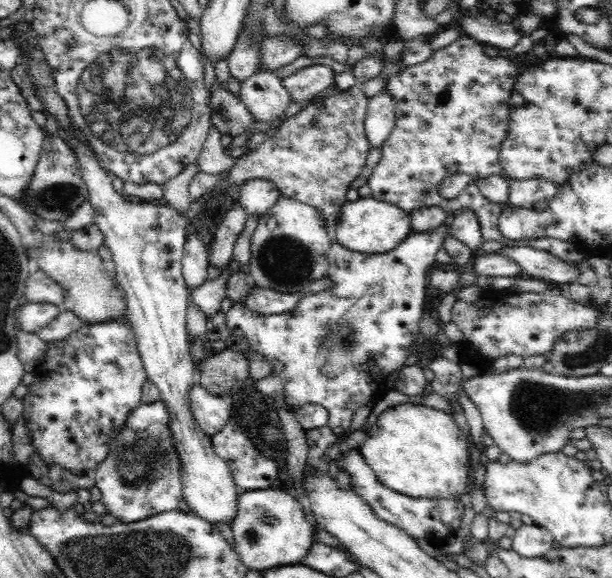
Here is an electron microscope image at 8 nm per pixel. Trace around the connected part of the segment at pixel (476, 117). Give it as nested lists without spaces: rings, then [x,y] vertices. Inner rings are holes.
[[[458,35],[456,40],[444,48],[434,49],[432,56],[426,62],[408,66],[408,68],[404,67],[386,78],[383,92],[391,96],[396,103],[394,124],[384,144],[379,148],[380,158],[366,181],[371,190],[371,197],[397,206],[407,213],[424,207],[441,208],[447,215],[451,214],[456,217],[460,216],[464,210],[469,210],[479,222],[483,240],[498,242],[507,247],[516,245],[532,247],[534,250],[547,252],[582,270],[587,264],[587,258],[572,242],[562,242],[549,236],[515,241],[504,237],[498,231],[498,217],[505,208],[516,206],[516,208],[526,208],[532,212],[544,212],[549,207],[550,199],[555,196],[557,186],[552,181],[538,176],[514,180],[502,168],[499,162],[499,150],[501,142],[506,136],[509,96],[518,72],[516,72],[515,64],[506,57],[486,55],[485,47],[483,43],[472,37]],[[454,173],[469,174],[472,177],[472,182],[464,188],[464,192],[458,198],[446,200],[438,194],[436,187],[446,174]],[[492,175],[504,178],[508,184],[508,197],[504,202],[489,201],[480,193],[480,189],[476,189],[476,180]]]

